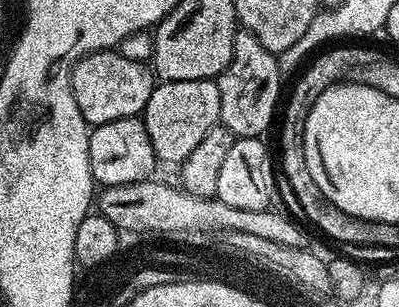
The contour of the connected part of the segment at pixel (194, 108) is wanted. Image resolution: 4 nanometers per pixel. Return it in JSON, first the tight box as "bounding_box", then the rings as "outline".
{"bounding_box":[143,80,221,167],"outline":[[[216,80],[208,81],[161,81],[154,84],[151,99],[147,99],[143,120],[151,147],[158,162],[165,161],[173,167],[180,166],[182,161],[195,151],[195,146],[203,140],[203,135],[211,131],[213,125],[221,119],[219,111],[219,87]]]}

